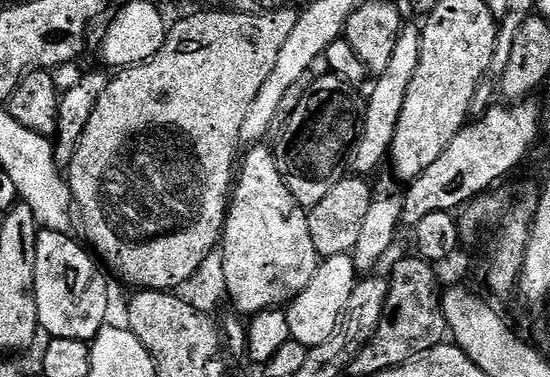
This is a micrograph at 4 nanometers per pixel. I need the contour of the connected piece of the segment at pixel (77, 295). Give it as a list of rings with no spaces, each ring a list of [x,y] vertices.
[[[39,231],[36,242],[38,327],[45,335],[47,332],[47,337],[56,340],[76,338],[90,342],[99,330],[107,327],[110,288],[102,277],[103,269],[99,261],[85,247],[82,249],[72,237],[65,232]]]

